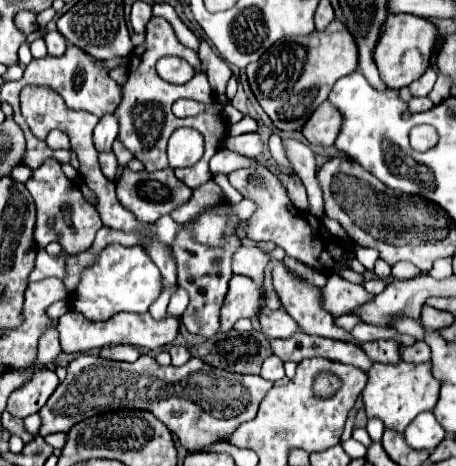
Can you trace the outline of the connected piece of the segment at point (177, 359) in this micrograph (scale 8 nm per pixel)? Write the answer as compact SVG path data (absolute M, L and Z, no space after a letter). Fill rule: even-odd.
M171 346L169 354L171 356L171 364L176 365L176 367L184 365L190 359L189 350L185 346Z

